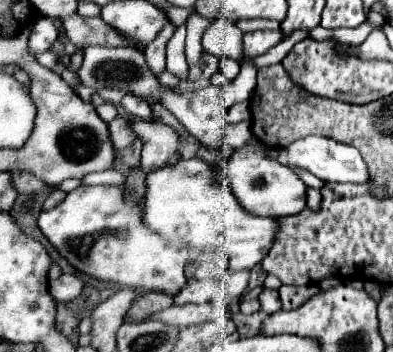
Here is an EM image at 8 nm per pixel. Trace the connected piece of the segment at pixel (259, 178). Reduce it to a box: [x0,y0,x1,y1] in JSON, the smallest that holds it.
[222,144,306,216]

